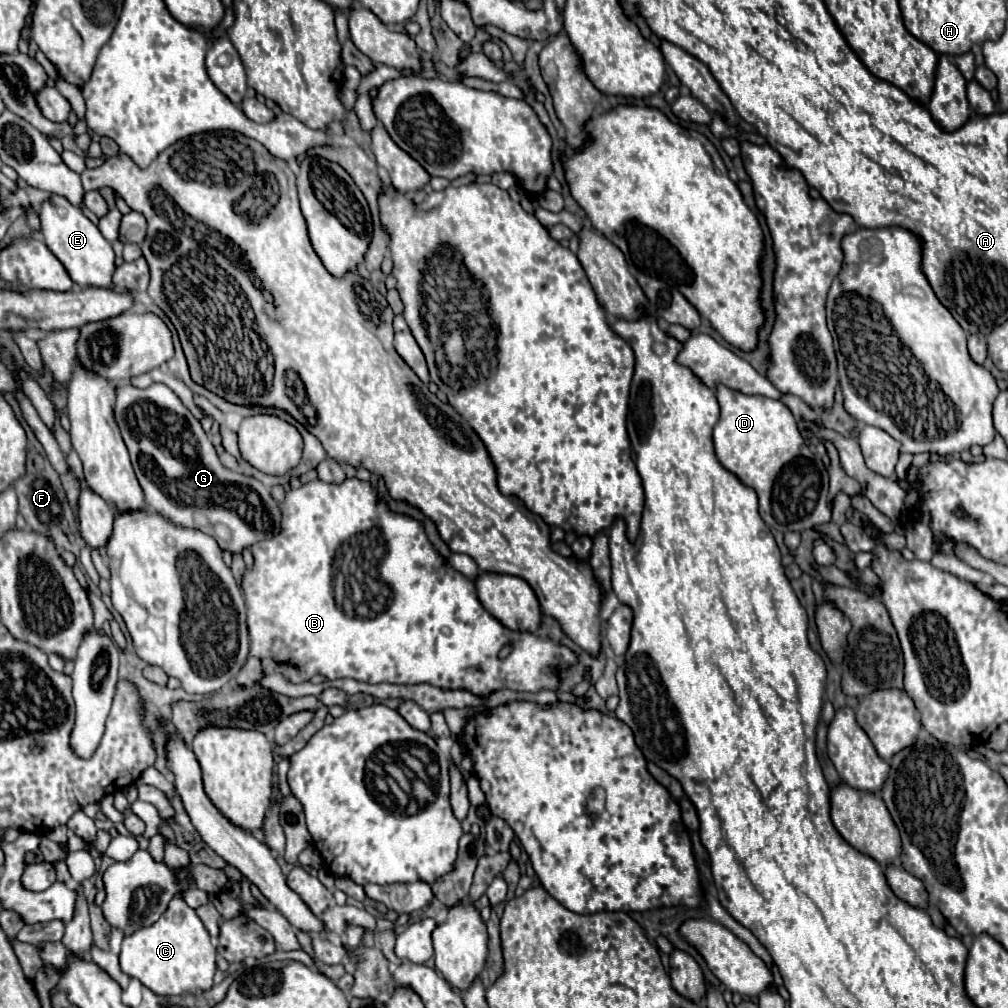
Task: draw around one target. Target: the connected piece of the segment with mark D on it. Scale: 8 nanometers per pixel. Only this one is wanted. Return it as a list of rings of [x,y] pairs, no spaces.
[[[723,384],[715,388],[721,418],[713,430],[713,444],[719,462],[733,472],[743,484],[751,486],[759,498],[759,514],[763,522],[779,532],[803,532],[813,528],[815,524],[823,524],[831,520],[831,510],[827,506],[829,494],[829,476],[825,464],[809,450],[805,440],[799,434],[797,420],[791,410],[781,400],[771,400],[759,394],[743,394],[739,390],[731,390]]]

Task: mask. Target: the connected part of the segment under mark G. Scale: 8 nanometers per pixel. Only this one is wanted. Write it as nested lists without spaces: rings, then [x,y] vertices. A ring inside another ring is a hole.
[[[131,384],[117,388],[115,418],[127,444],[135,476],[143,488],[145,504],[149,508],[161,512],[163,516],[169,516],[169,520],[185,528],[201,528],[201,532],[215,538],[221,550],[237,554],[241,554],[243,548],[249,548],[249,544],[255,544],[257,540],[263,540],[265,536],[273,536],[273,532],[277,532],[281,512],[277,508],[277,502],[271,498],[269,488],[251,476],[227,470],[221,464],[201,422],[189,412],[189,408],[171,388],[167,388],[165,384],[151,384],[143,390]]]

